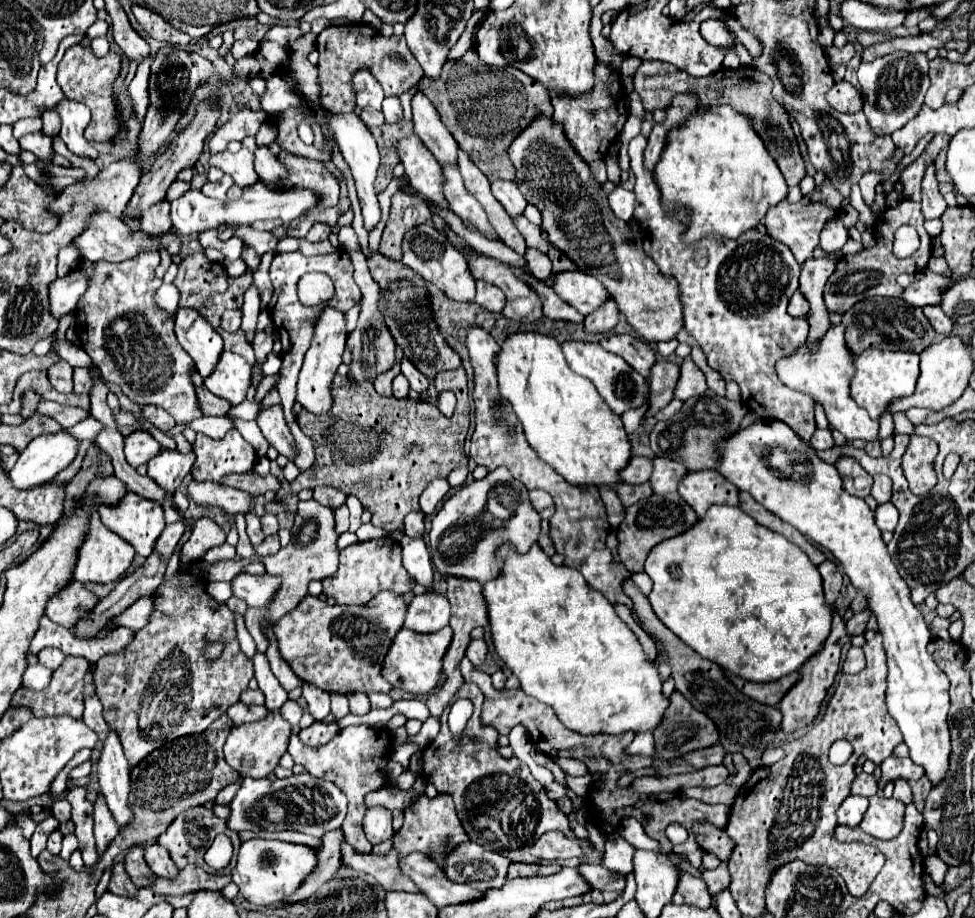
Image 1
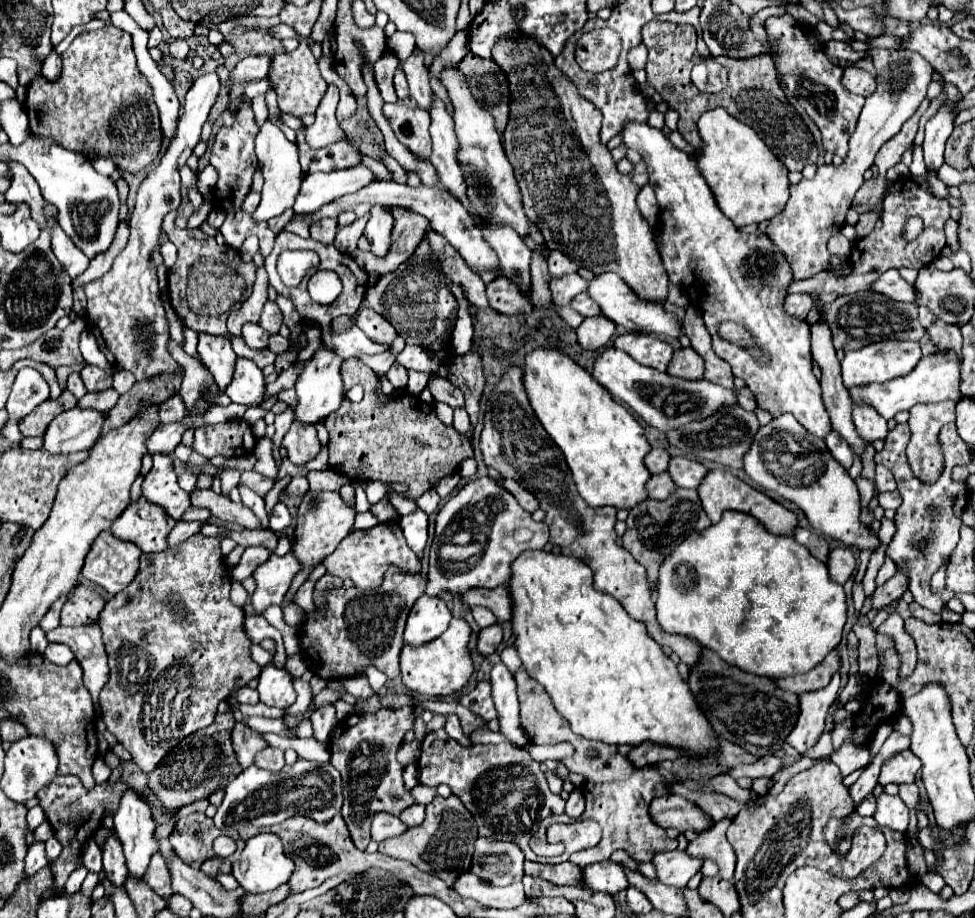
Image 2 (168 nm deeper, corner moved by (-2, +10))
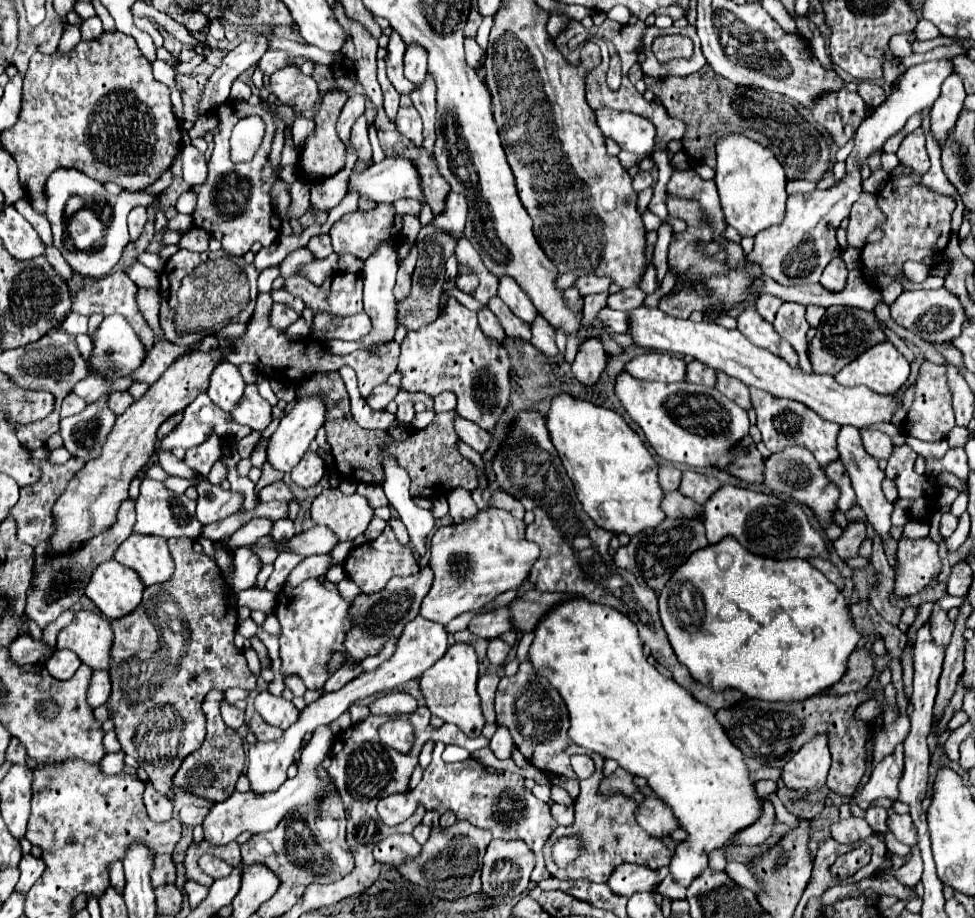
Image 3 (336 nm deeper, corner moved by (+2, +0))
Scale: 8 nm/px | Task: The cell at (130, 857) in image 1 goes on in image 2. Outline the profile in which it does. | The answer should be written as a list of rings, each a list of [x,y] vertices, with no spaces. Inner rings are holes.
[[[154,854],[152,862],[150,862],[150,870],[146,870],[146,878],[144,882],[162,898],[170,898],[172,892],[172,878],[166,866],[166,860],[162,854]]]

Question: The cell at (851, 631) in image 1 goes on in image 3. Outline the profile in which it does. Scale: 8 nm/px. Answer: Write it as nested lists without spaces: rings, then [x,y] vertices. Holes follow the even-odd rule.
[[[930,536],[920,540],[900,540],[896,558],[896,598],[918,594],[924,586],[928,586],[928,582],[940,572],[942,566],[938,558],[938,544]]]

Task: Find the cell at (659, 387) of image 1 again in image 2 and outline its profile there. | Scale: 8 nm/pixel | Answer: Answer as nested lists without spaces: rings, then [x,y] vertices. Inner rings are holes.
[[[682,348],[682,350],[674,352],[674,362],[670,362],[670,366],[668,366],[668,374],[698,380],[704,376],[704,360],[692,348]]]

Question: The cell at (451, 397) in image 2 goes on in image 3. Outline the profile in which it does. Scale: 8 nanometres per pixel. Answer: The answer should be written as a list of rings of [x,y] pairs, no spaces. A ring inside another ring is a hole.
[[[454,416],[454,430],[458,432],[460,440],[470,444],[478,454],[482,454],[488,448],[490,434],[486,430],[478,428],[474,422],[470,422],[470,420],[462,418],[462,416]]]

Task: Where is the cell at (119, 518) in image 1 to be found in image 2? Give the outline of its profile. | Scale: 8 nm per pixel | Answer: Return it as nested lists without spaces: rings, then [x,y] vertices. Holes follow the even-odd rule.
[[[144,498],[132,502],[118,520],[114,520],[110,532],[114,538],[136,544],[144,554],[158,554],[168,548],[168,534],[174,528],[174,520],[158,506],[150,506]]]

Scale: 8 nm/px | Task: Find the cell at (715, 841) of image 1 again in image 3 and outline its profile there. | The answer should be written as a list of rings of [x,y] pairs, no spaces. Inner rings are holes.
[[[646,798],[644,802],[640,802],[636,820],[654,838],[670,836],[674,830],[680,828],[678,820],[672,816],[672,810],[660,798]]]

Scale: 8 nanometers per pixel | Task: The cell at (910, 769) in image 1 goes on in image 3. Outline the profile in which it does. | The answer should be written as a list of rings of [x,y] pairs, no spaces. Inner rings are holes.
[[[898,744],[892,754],[888,754],[882,762],[874,766],[868,784],[862,788],[862,792],[856,798],[858,806],[866,810],[870,802],[876,798],[898,800],[898,782],[902,778],[902,768],[904,768],[904,754],[902,754],[902,744]]]

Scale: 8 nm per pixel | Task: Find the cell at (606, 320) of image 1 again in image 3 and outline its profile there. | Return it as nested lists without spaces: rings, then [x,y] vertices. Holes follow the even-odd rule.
[[[586,340],[586,344],[582,344],[578,348],[576,360],[572,362],[572,374],[586,386],[592,386],[598,376],[602,374],[604,366],[606,366],[606,350],[602,348],[602,342],[598,340]]]

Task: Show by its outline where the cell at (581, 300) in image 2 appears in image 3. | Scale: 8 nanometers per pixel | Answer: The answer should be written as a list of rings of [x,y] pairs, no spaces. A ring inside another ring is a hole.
[[[602,308],[596,316],[604,326],[610,326],[614,332],[628,332],[628,318],[624,312],[612,310],[612,308]]]

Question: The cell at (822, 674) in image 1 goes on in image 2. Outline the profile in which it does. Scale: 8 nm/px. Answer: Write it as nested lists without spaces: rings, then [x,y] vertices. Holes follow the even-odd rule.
[[[836,674],[826,688],[806,692],[800,696],[802,714],[798,716],[798,726],[794,726],[794,730],[788,736],[788,744],[796,748],[798,754],[804,754],[820,740],[824,732],[826,714],[838,698],[838,688],[840,688],[840,674]]]

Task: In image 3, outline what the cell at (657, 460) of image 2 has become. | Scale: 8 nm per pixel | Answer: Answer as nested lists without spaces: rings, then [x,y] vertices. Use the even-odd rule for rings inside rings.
[[[662,464],[662,466],[658,468],[658,484],[662,486],[664,492],[676,490],[678,484],[680,484],[680,478],[682,478],[682,472],[680,472],[680,468],[676,468],[676,466],[666,466],[666,464]]]

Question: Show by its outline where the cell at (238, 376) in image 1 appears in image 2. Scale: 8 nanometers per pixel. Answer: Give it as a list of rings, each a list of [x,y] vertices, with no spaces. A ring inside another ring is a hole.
[[[238,358],[234,378],[232,378],[232,384],[228,386],[226,394],[236,404],[260,406],[264,402],[264,394],[266,394],[262,370],[254,362],[250,362],[246,358]]]

